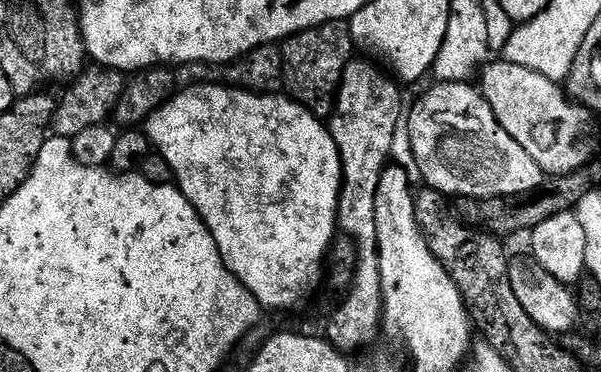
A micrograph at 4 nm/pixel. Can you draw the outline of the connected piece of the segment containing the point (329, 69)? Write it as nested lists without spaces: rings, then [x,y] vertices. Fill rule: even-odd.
[[[344,22],[324,23],[298,35],[291,35],[284,40],[281,47],[283,73],[285,74],[284,90],[298,103],[310,109],[328,108],[336,100],[337,86],[345,67],[354,58],[355,46]]]

